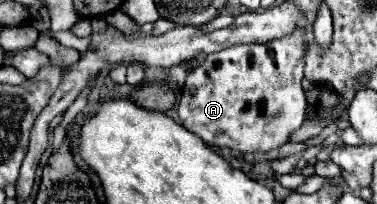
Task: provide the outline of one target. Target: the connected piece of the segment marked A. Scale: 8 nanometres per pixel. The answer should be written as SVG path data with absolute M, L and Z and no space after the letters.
M298 28L292 34L266 44L236 44L208 54L204 66L198 66L186 78L178 108L182 126L198 134L208 146L236 152L272 152L288 144L290 134L296 132L306 118L306 96L302 90L306 60L304 32L306 30Z

